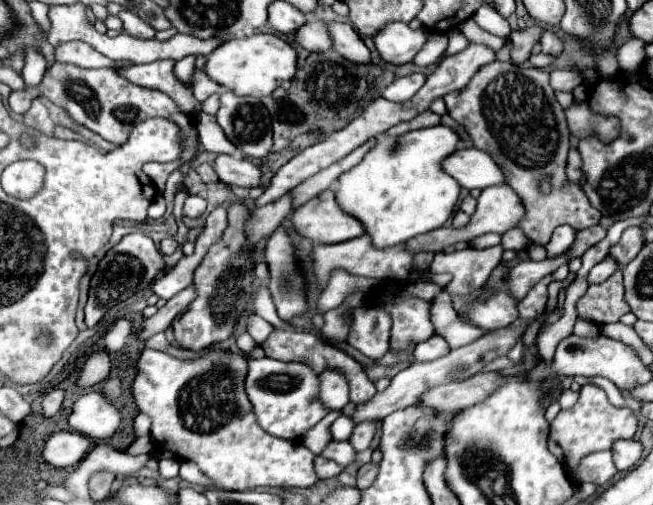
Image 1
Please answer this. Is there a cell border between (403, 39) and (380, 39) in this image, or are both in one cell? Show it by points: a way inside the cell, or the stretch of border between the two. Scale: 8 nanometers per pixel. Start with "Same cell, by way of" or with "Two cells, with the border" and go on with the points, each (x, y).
Same cell, by way of (392, 39)

